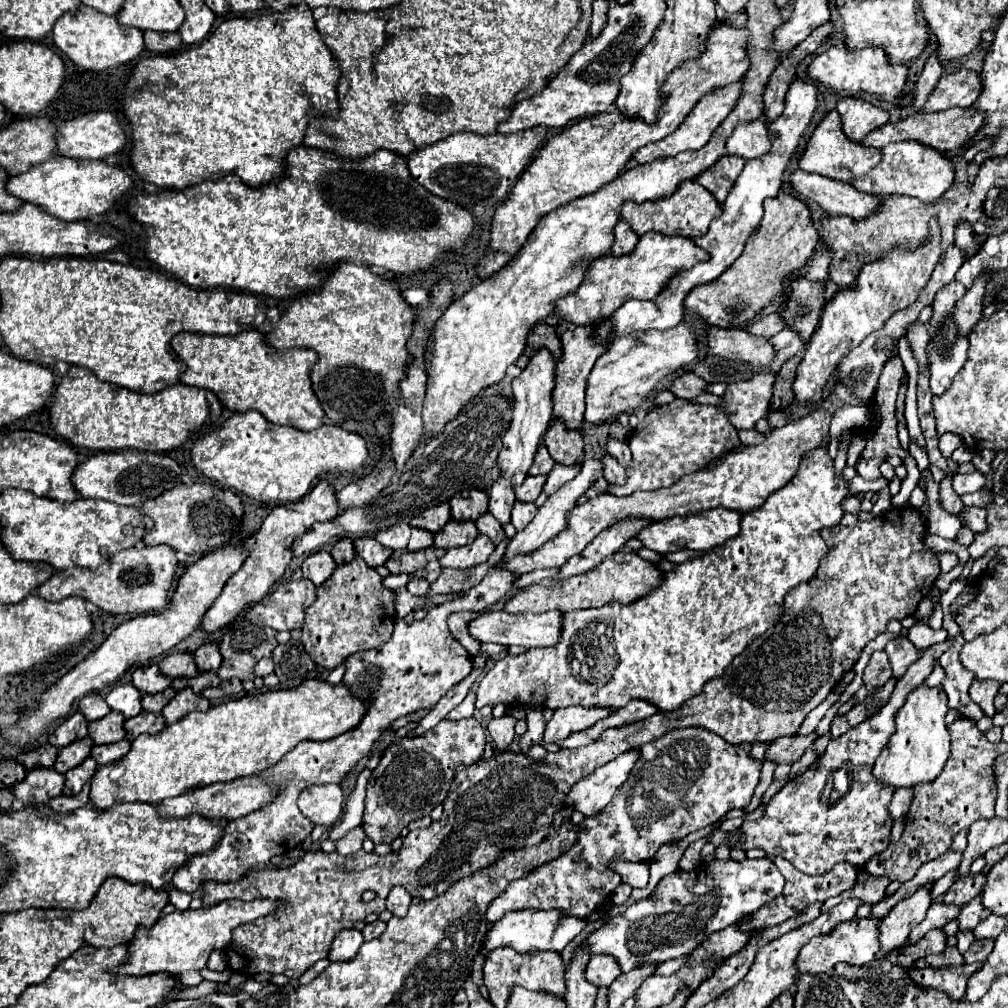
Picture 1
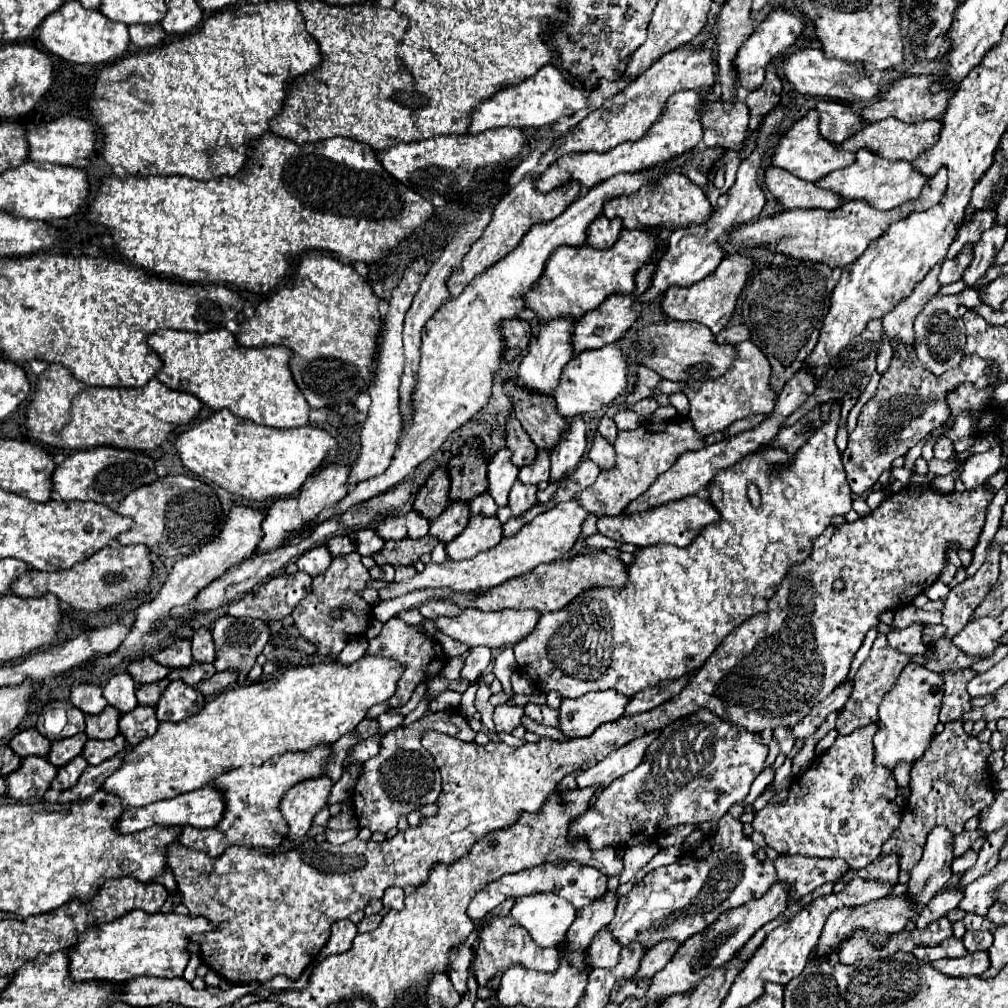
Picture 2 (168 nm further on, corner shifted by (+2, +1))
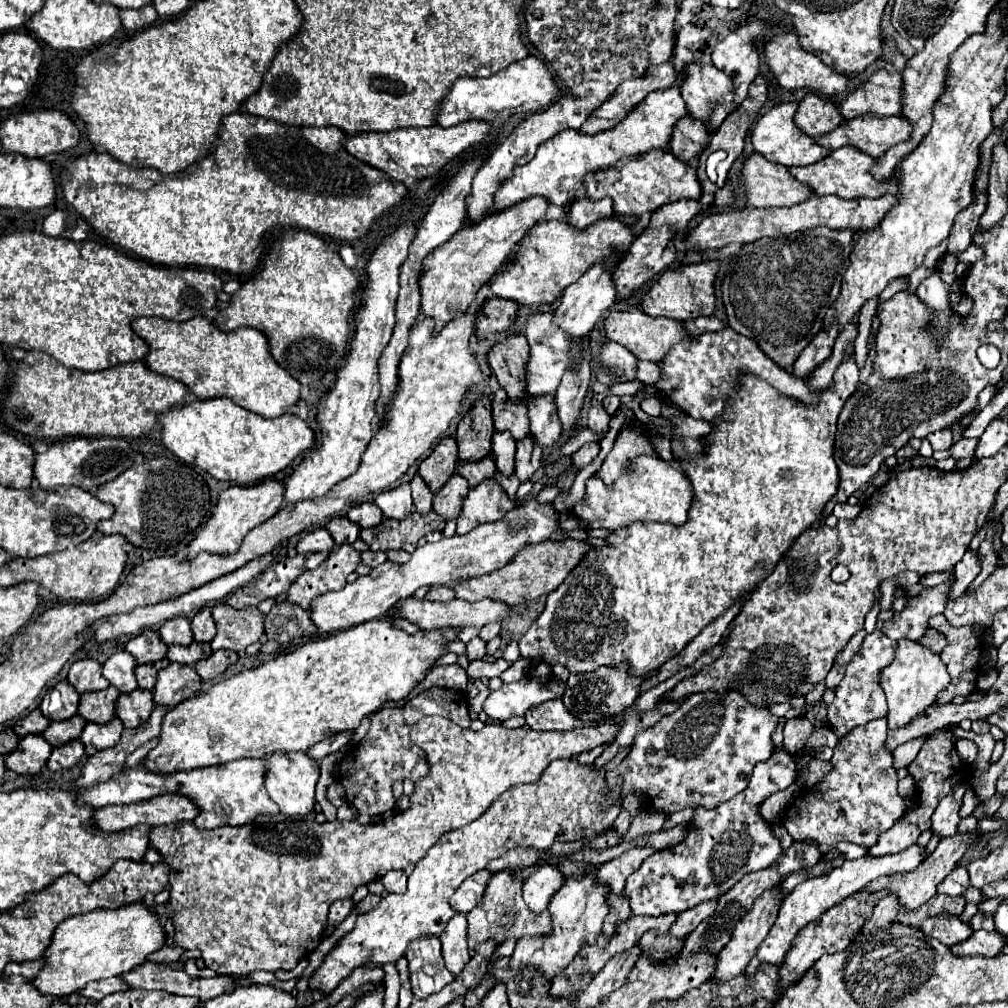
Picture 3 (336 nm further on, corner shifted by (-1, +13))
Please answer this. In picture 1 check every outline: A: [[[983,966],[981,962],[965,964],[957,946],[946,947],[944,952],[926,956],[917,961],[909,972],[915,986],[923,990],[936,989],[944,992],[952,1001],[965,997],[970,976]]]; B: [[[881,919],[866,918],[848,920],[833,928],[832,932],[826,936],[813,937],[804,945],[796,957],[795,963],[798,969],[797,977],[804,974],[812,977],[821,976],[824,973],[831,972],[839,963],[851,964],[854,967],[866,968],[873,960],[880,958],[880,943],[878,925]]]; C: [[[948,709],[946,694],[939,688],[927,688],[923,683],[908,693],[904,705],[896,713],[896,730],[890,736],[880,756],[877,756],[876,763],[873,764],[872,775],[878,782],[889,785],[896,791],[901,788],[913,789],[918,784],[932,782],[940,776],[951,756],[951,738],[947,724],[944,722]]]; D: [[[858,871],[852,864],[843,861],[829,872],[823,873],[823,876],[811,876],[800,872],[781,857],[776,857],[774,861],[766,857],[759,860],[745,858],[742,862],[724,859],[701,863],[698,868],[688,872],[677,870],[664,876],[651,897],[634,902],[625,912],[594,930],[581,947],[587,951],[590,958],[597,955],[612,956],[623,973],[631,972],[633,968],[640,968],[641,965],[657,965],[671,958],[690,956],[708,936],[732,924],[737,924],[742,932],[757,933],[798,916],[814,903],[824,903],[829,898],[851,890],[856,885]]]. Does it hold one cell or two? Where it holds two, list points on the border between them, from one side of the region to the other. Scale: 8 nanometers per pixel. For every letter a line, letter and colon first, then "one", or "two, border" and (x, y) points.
A: two, border (964, 963), (958, 966), (915, 967)
B: one
C: one
D: two, border (773, 861), (777, 870), (784, 878), (784, 885), (781, 891), (774, 899), (736, 923)

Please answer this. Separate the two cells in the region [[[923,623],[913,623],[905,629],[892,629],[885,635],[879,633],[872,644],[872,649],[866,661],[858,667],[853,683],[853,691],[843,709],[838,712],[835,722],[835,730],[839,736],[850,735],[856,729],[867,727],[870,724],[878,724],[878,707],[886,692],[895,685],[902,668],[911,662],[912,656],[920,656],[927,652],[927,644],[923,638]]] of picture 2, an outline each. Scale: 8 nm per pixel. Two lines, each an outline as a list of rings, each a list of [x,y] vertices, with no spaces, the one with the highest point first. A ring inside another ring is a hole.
[[[913,623],[905,629],[892,629],[886,633],[888,643],[898,651],[905,655],[920,656],[927,652],[927,644],[923,638],[923,623]]]
[[[886,634],[876,636],[876,640],[872,644],[872,649],[866,658],[866,661],[858,667],[853,683],[853,691],[850,695],[848,702],[844,705],[843,709],[838,712],[835,722],[835,730],[839,736],[850,735],[856,729],[867,727],[870,724],[878,724],[878,707],[884,698],[886,692],[895,685],[898,680],[902,668],[906,667],[911,662],[912,657],[903,654],[901,651],[893,649],[888,643]]]

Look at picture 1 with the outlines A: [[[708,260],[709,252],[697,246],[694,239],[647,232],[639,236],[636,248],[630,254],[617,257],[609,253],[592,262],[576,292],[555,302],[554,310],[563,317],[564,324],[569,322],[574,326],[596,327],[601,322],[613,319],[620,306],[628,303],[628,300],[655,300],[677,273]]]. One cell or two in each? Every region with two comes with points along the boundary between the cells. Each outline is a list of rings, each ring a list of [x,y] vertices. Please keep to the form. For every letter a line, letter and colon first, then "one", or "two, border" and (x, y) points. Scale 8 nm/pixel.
A: one

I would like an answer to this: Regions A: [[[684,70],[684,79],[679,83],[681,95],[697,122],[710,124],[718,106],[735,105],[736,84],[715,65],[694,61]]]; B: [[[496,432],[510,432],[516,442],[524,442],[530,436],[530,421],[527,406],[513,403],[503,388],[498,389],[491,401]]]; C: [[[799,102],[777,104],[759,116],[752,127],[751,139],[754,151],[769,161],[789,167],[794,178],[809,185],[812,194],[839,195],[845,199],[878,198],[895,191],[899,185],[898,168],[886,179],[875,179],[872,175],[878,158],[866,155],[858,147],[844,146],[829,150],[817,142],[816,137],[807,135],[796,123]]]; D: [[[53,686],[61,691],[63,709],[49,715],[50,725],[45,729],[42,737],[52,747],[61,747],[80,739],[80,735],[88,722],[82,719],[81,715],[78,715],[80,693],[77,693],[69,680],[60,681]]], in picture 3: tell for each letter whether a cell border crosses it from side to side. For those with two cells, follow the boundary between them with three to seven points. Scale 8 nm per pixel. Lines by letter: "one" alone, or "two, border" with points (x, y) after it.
A: one
B: one
C: two, border (831, 152), (817, 162), (790, 168)
D: two, border (77, 715), (75, 714), (64, 720), (50, 722)

